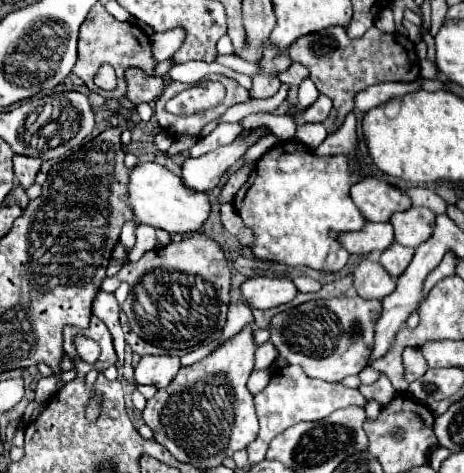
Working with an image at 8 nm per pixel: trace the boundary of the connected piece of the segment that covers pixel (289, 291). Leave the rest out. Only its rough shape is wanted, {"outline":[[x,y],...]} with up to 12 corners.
{"outline":[[248,278],[242,298],[258,310],[288,304],[298,290],[288,278]]}

